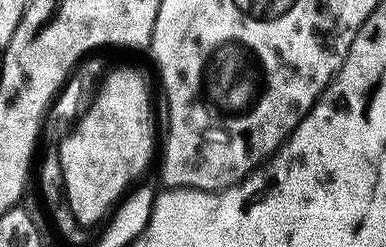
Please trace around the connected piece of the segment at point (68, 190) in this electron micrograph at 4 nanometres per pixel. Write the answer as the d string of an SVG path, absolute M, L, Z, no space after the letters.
M113 69L104 78L95 101L89 104L86 105L87 113L85 108L82 115L74 121L75 129L57 145L63 171L63 191L67 197L67 204L71 207L71 213L75 215L75 220L80 226L95 224L103 215L102 220L108 215L112 205L139 180L138 176L146 170L147 163L151 160L151 147L155 144L154 138L151 137L151 96L147 93L146 78L137 69Z

